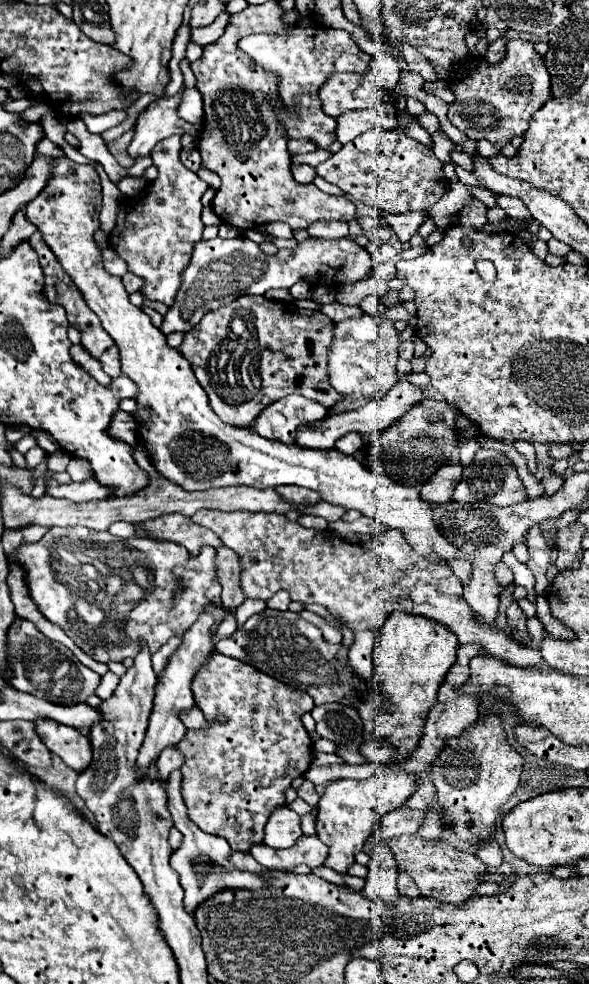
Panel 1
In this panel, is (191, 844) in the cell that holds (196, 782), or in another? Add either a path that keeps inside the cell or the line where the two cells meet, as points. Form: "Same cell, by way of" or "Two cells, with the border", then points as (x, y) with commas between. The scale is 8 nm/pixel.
Two cells, with the border (180, 769), (184, 777), (181, 791), (184, 802), (186, 802), (188, 818), (200, 830), (226, 839), (234, 852), (243, 852), (251, 855)

